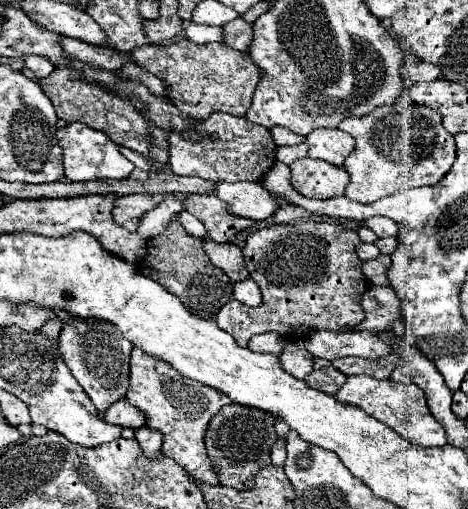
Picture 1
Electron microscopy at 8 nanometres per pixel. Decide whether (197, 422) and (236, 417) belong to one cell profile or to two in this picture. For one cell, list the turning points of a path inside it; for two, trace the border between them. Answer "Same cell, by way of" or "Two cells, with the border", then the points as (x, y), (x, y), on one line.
Two cells, with the border (220, 485), (220, 479), (208, 456), (204, 438), (206, 430), (210, 425), (210, 420), (224, 406), (231, 403)

